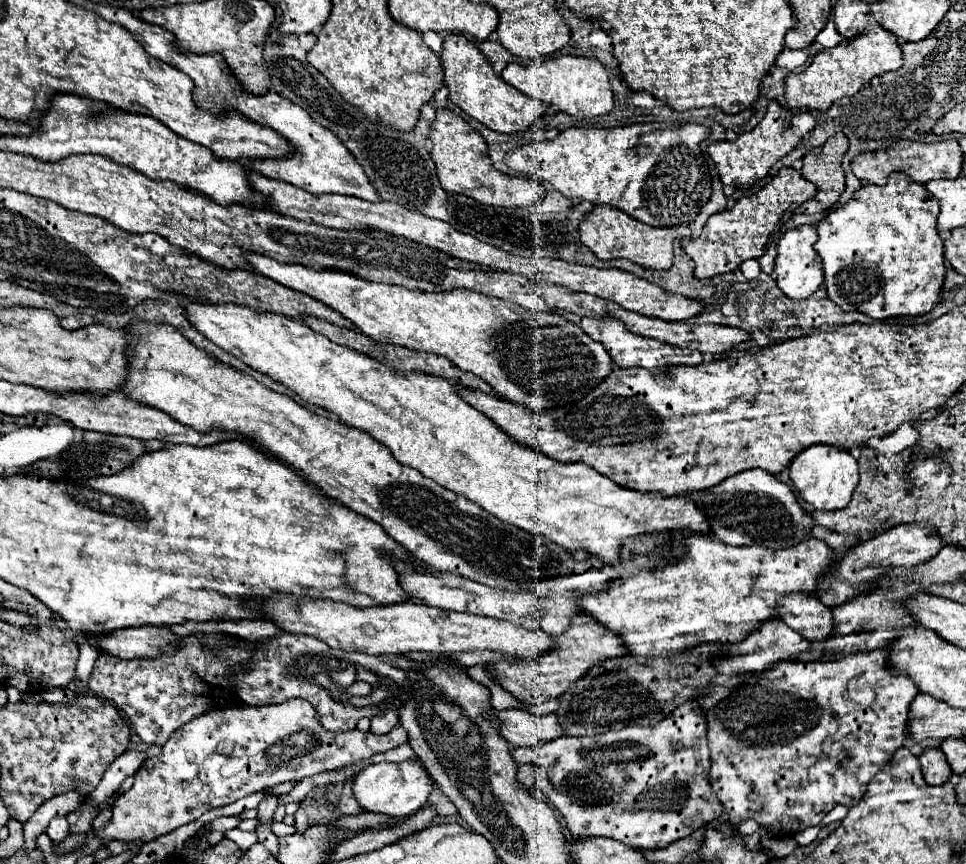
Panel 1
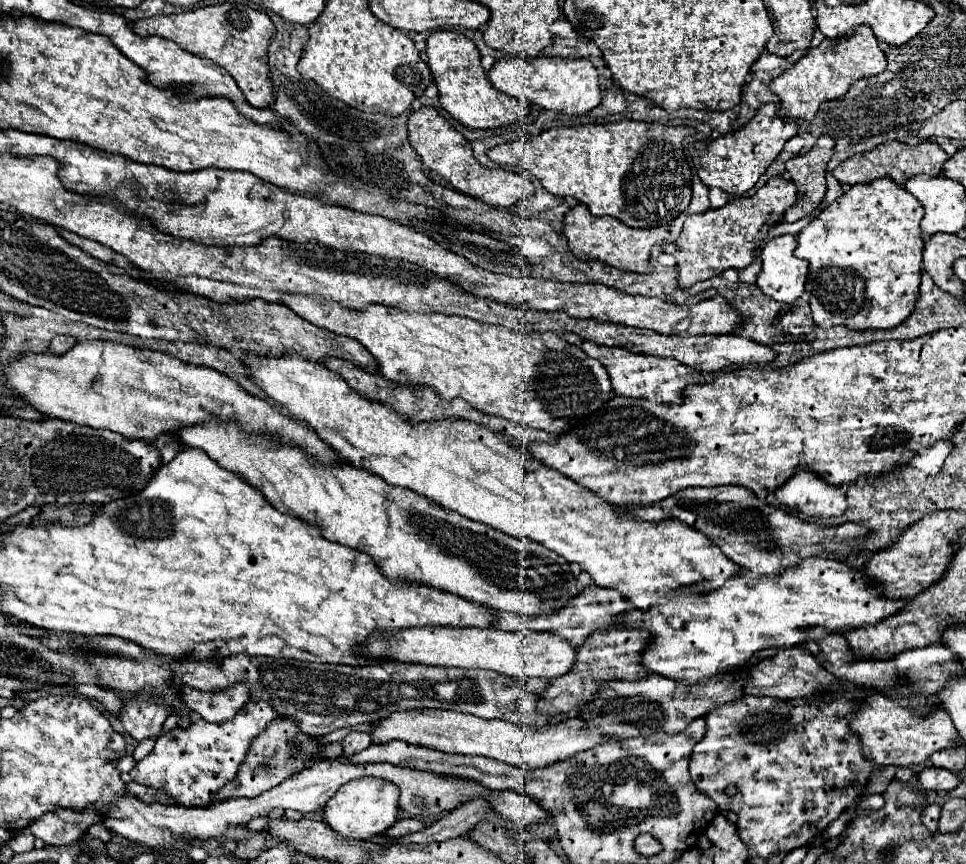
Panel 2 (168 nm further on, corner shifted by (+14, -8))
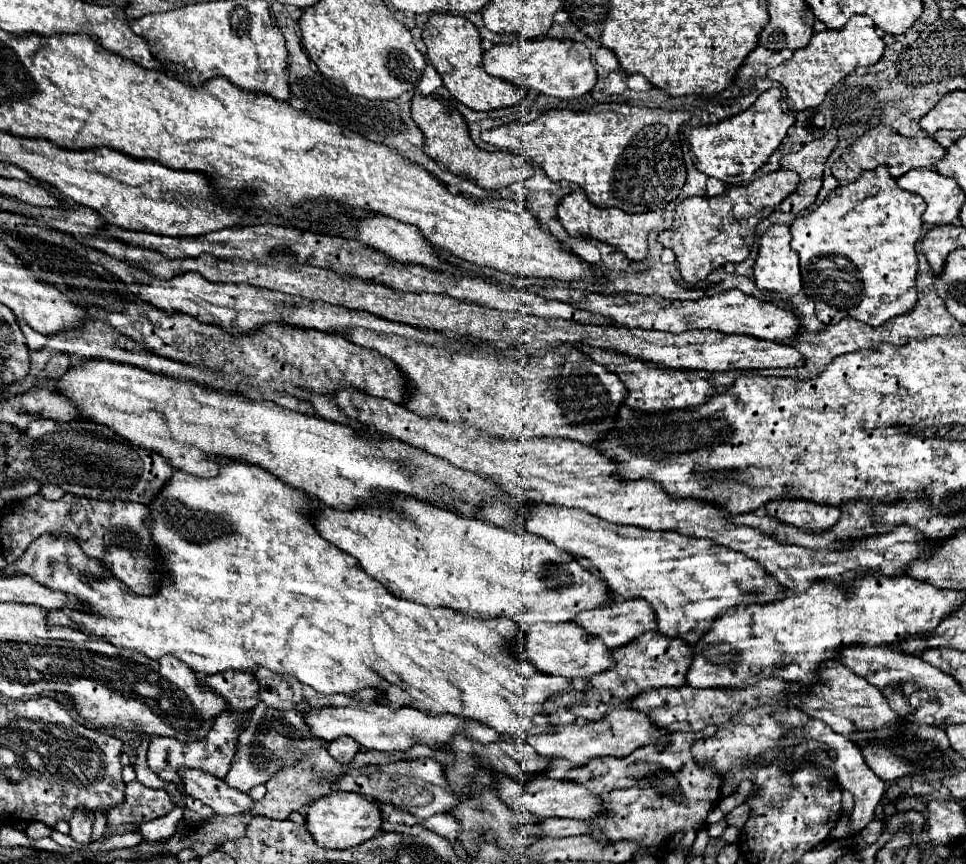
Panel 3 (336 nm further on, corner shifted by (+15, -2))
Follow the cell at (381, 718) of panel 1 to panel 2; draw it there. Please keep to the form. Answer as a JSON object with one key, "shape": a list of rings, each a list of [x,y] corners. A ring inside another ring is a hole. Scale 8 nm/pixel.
{"shape":[[[350,731],[344,741],[342,741],[342,755],[350,757],[362,749],[366,749],[370,745],[370,735],[362,733],[362,731]]]}

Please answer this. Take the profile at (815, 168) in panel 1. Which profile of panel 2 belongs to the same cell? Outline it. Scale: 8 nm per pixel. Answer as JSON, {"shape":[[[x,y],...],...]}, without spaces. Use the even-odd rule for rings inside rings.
{"shape":[[[822,135],[806,155],[792,157],[786,163],[786,171],[798,187],[798,201],[784,213],[786,223],[794,223],[810,215],[824,199],[826,191],[824,173],[832,153],[834,153],[834,139]]]}

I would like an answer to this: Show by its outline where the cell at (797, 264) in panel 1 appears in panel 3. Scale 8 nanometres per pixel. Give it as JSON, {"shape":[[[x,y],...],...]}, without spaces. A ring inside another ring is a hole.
{"shape":[[[773,225],[769,227],[759,243],[759,257],[755,261],[755,283],[759,289],[777,291],[781,295],[795,295],[801,291],[801,269],[799,269],[799,255],[789,247],[791,233],[787,225]]]}

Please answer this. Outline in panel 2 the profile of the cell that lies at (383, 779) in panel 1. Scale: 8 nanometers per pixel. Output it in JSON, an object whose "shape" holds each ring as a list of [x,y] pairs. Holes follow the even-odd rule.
{"shape":[[[362,777],[350,781],[338,789],[338,793],[324,805],[324,821],[330,829],[334,829],[344,839],[366,841],[376,835],[382,835],[396,823],[398,813],[398,787],[388,781],[376,777]]]}

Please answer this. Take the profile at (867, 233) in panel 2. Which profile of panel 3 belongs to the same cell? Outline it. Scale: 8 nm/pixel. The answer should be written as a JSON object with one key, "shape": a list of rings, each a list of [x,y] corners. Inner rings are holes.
{"shape":[[[881,165],[871,171],[863,171],[857,181],[833,189],[827,199],[809,215],[797,217],[791,223],[791,247],[801,259],[801,279],[805,295],[815,303],[815,313],[821,323],[835,325],[843,317],[853,317],[867,325],[881,325],[891,317],[909,313],[917,303],[915,271],[917,253],[915,243],[921,237],[921,215],[925,201],[901,187]]]}

